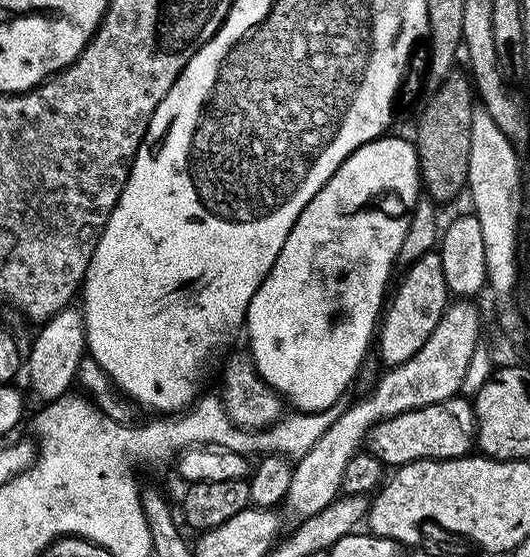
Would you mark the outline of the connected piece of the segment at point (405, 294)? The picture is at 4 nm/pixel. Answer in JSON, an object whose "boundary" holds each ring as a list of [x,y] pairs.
{"boundary":[[[437,250],[430,251],[416,262],[409,264],[405,271],[406,276],[403,277],[394,300],[392,295],[385,308],[384,318],[380,323],[380,334],[376,339],[376,351],[378,347],[387,368],[404,365],[404,361],[416,357],[416,353],[424,349],[424,341],[432,337],[432,329],[436,329],[448,306],[444,265],[440,261]]]}

